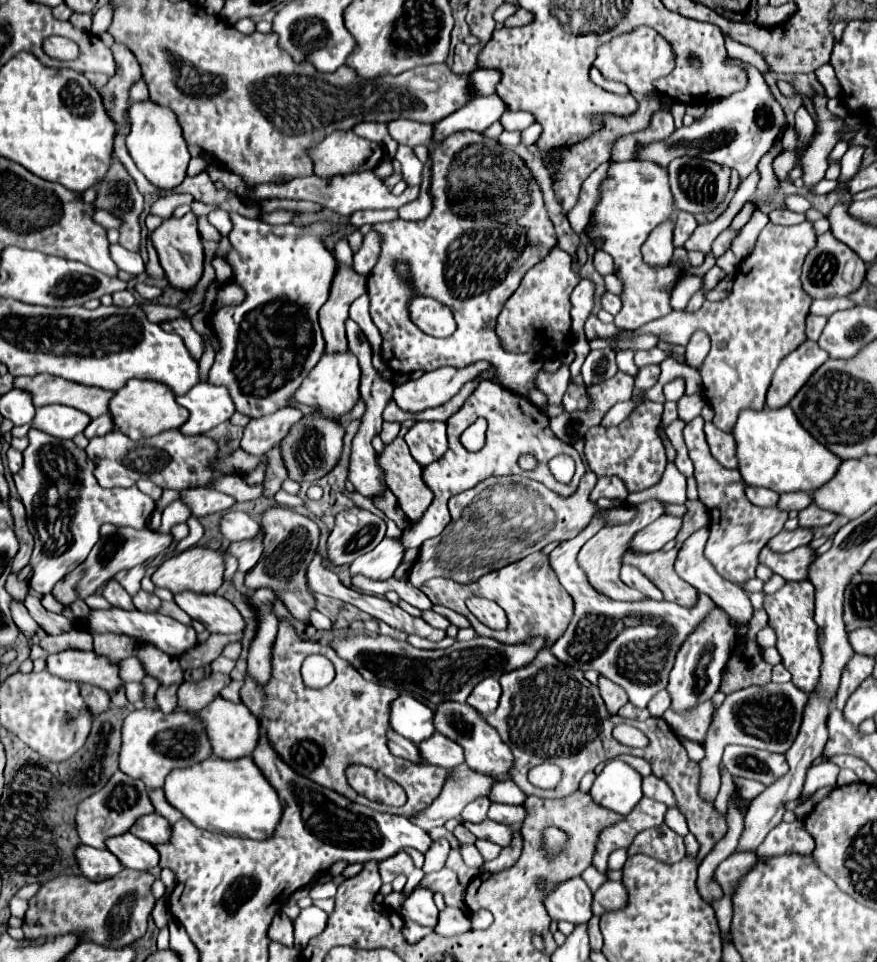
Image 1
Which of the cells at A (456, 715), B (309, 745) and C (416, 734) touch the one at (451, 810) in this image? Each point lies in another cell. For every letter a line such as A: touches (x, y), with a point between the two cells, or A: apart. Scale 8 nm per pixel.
A: touches (479, 772)
B: touches (433, 798)
C: apart

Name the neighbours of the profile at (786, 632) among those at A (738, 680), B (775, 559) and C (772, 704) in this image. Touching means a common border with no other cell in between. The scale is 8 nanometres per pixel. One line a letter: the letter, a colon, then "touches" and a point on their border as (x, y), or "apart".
A: touches (766, 614)
B: touches (797, 580)
C: touches (798, 688)

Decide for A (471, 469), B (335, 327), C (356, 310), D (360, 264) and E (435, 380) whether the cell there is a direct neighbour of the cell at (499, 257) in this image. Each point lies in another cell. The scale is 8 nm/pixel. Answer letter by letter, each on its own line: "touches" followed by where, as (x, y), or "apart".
A: touches (512, 389)
B: touches (366, 284)
C: touches (374, 323)
D: touches (380, 249)
E: touches (460, 368)

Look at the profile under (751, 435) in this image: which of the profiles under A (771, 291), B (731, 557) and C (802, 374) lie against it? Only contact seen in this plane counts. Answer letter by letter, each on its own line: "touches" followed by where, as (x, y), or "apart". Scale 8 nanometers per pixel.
A: touches (745, 409)
B: touches (741, 476)
C: touches (776, 408)

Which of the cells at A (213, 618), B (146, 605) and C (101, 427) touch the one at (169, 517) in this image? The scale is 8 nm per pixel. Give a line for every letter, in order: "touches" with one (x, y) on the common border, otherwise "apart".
A: apart
B: apart
C: apart

